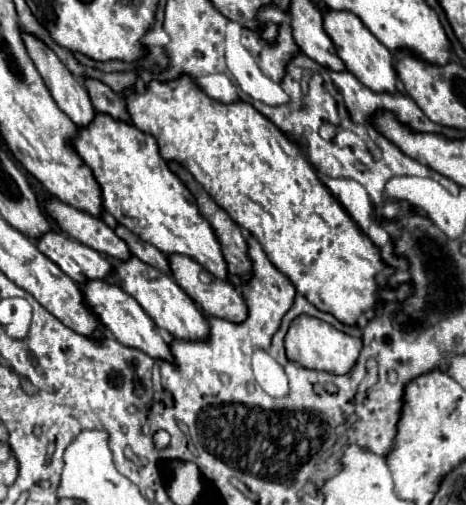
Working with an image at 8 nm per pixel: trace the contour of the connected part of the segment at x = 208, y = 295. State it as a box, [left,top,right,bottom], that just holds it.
[167,254,245,322]

